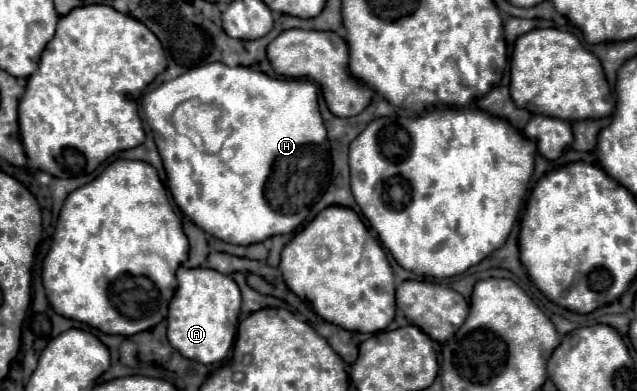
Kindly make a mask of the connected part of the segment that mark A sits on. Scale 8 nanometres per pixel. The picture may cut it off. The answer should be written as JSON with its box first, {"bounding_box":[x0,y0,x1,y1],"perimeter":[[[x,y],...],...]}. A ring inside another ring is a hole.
{"bounding_box":[167,268,241,364],"perimeter":[[[179,268],[177,270],[179,288],[169,302],[167,314],[167,338],[181,356],[197,360],[201,364],[221,362],[235,340],[241,292],[231,276],[225,276],[211,268]]]}

